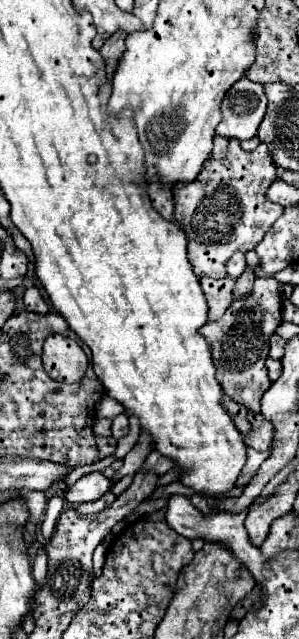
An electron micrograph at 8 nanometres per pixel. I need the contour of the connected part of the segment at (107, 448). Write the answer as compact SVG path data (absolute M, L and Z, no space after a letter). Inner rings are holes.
M95 435L95 438L97 440L97 446L100 452L97 461L102 460L115 452L117 441L113 437L105 438ZM112 443L114 443L114 446Z

